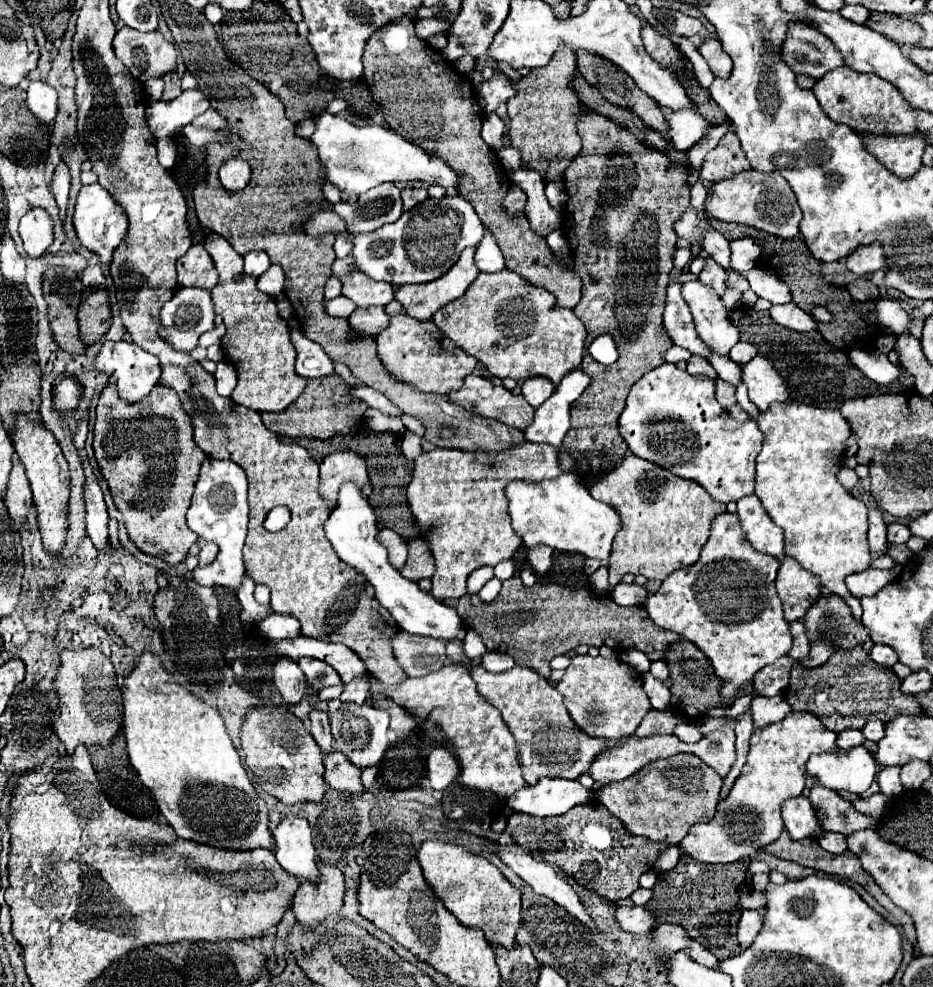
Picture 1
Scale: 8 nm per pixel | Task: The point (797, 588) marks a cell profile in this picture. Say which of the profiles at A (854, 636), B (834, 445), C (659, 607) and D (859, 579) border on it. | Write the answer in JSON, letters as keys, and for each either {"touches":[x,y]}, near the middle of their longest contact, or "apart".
{"A":{"touches":[811,607]},"B":{"touches":[806,568]},"C":{"touches":[779,596]},"D":"apart"}

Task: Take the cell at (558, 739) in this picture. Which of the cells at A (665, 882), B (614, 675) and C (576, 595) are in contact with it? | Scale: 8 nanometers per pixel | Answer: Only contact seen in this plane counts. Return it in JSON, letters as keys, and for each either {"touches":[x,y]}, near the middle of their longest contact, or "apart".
{"A":"apart","B":{"touches":[575,722]},"C":{"touches":[531,669]}}

